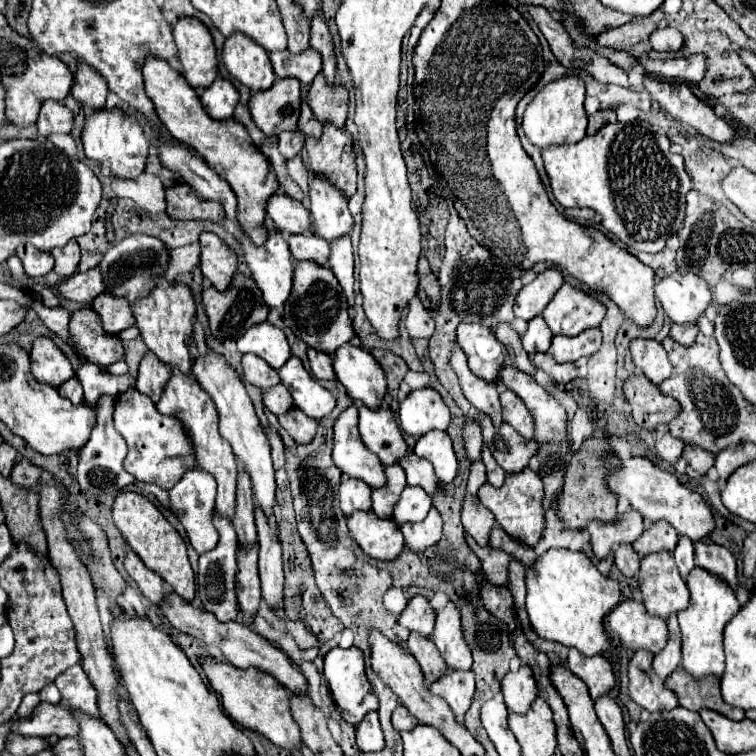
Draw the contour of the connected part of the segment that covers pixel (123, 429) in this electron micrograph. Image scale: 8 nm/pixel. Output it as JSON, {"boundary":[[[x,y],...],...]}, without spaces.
{"boundary":[[[127,390],[117,396],[113,420],[115,430],[125,438],[129,448],[125,468],[139,482],[169,488],[175,486],[175,480],[179,480],[183,472],[195,466],[195,460],[191,460],[191,444],[187,444],[187,436],[183,436],[179,420],[171,420],[171,416],[159,414],[151,398],[143,396],[139,390]]]}

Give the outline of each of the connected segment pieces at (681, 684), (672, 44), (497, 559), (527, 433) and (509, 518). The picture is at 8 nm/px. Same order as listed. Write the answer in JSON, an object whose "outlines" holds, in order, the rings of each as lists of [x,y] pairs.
{"outlines":[[[[679,668],[665,680],[665,686],[675,692],[679,706],[687,710],[699,712],[703,708],[709,708],[737,722],[745,718],[745,712],[741,708],[731,708],[723,702],[719,680],[691,680],[691,676],[687,676],[687,672],[681,672]]],[[[665,28],[665,30],[655,30],[649,42],[655,52],[677,52],[683,46],[683,36],[675,28]]],[[[465,536],[465,540],[481,560],[487,580],[491,580],[493,584],[507,584],[507,560],[511,560],[511,556],[491,546],[479,546],[471,536]]],[[[511,390],[501,392],[501,406],[503,406],[503,422],[511,424],[525,440],[533,438],[533,420],[527,412],[525,404],[515,396]]],[[[483,446],[483,462],[487,466],[487,482],[489,484],[483,484],[479,488],[479,492],[477,492],[481,504],[487,506],[493,512],[497,524],[501,528],[505,528],[507,534],[515,536],[517,540],[523,540],[531,548],[537,546],[539,540],[541,540],[541,532],[545,528],[545,512],[543,512],[545,490],[543,490],[543,480],[531,468],[523,468],[523,472],[507,474],[507,480],[505,480],[503,468],[499,468],[499,464],[495,464],[495,460],[493,460],[493,456],[491,456],[491,452],[489,452],[487,446]]]]}

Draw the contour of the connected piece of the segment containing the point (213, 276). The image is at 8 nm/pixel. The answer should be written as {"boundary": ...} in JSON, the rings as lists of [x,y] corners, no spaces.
{"boundary":[[[213,232],[201,234],[201,272],[203,276],[223,292],[237,270],[235,252],[221,242]]]}

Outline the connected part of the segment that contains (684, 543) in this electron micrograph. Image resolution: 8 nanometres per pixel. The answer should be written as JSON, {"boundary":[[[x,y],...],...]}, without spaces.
{"boundary":[[[685,536],[679,538],[679,544],[673,552],[673,558],[675,558],[675,564],[679,568],[679,574],[683,580],[687,580],[689,572],[695,568],[695,562],[693,562],[693,556],[695,556],[695,550],[693,550],[693,542],[687,540]]]}

